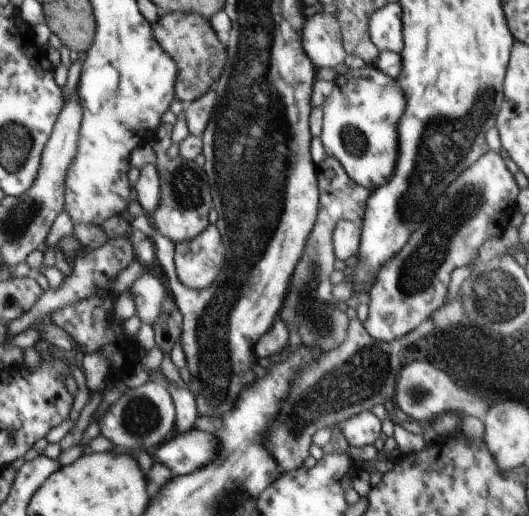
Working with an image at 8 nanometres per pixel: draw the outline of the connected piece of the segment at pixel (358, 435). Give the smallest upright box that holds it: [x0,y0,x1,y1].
[340,411,382,446]

